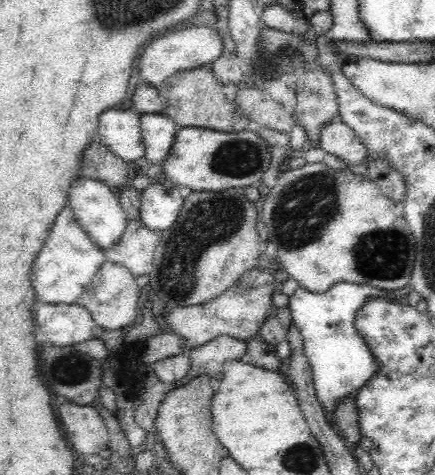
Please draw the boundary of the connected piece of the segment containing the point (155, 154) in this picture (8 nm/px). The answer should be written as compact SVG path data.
M141 114L139 117L144 156L150 165L161 165L170 155L179 127L164 114Z

